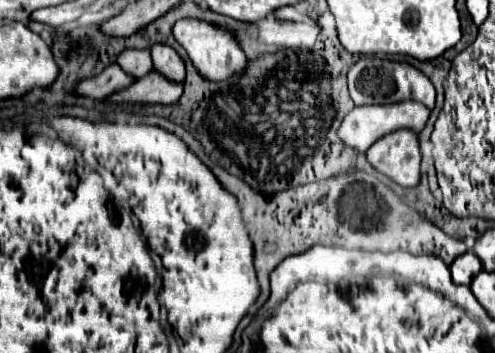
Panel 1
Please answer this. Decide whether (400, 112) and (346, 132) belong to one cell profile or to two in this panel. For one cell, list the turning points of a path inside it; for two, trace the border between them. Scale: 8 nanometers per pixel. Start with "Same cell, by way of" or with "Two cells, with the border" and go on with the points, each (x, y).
Same cell, by way of (348, 132)

